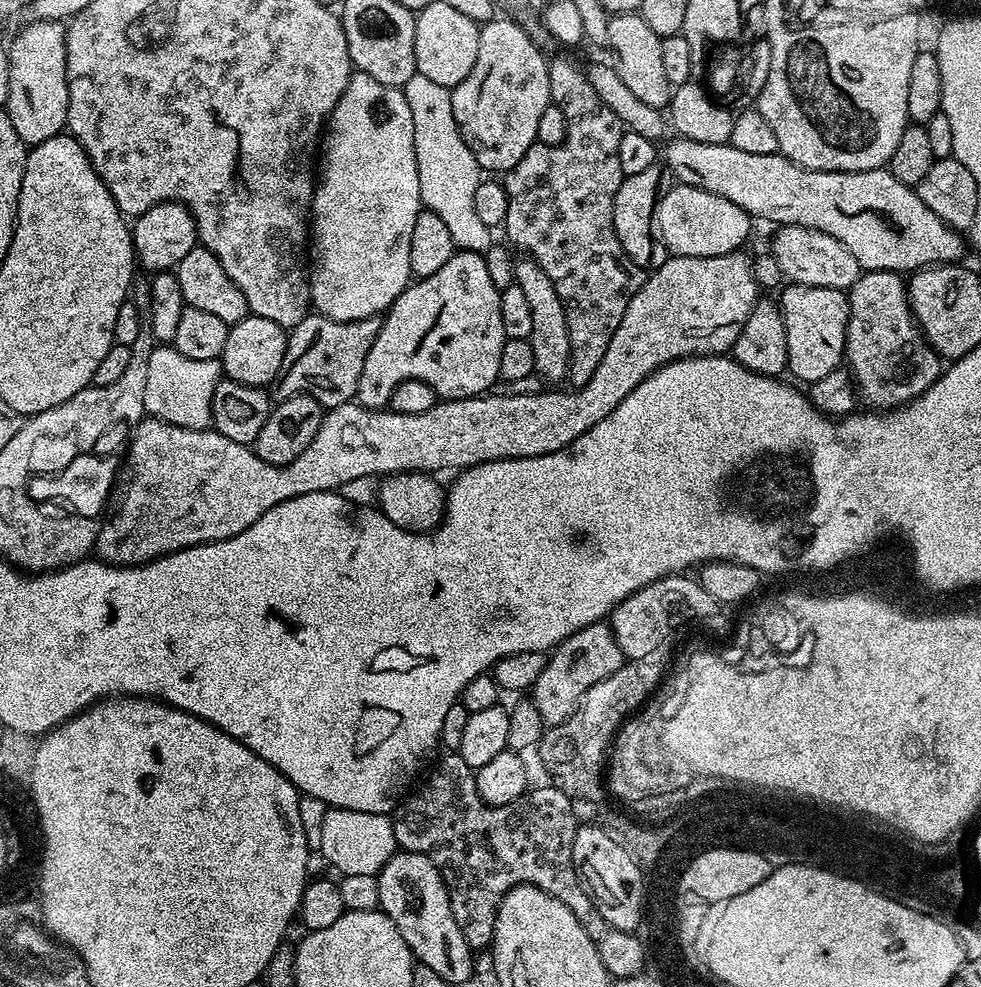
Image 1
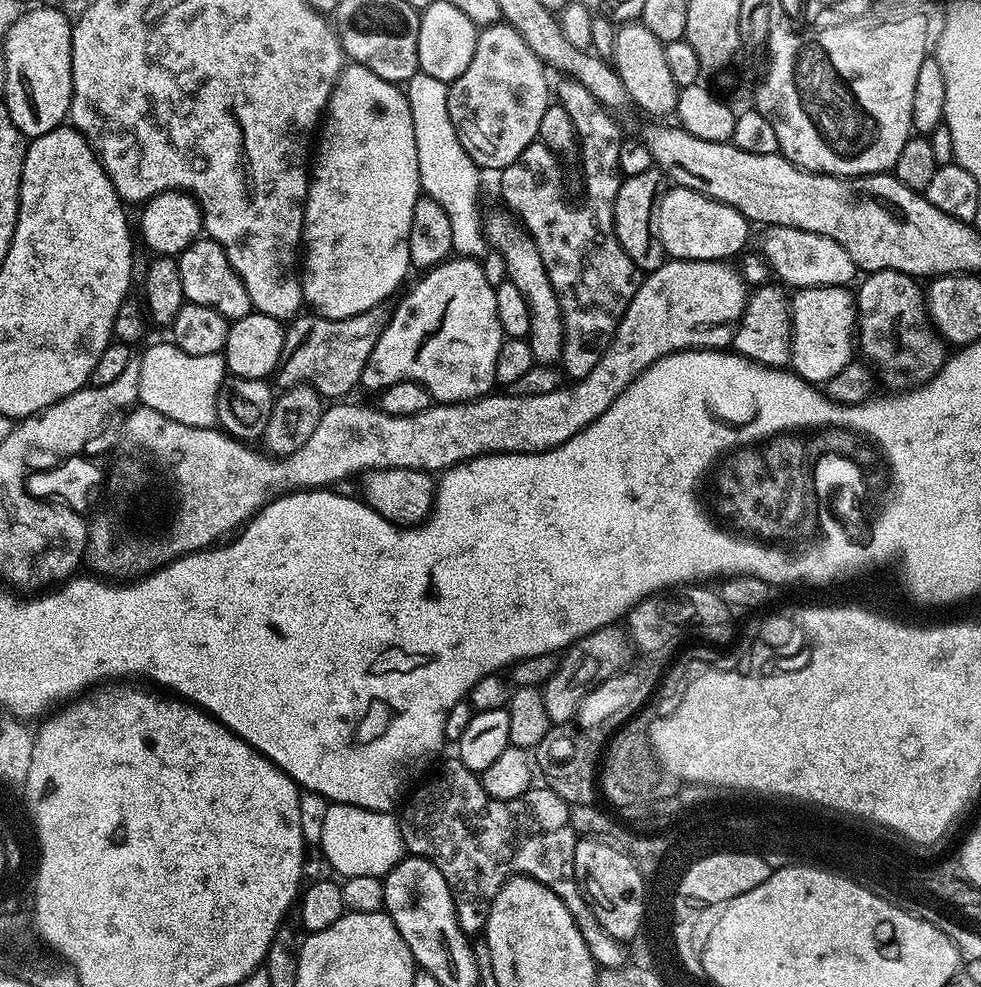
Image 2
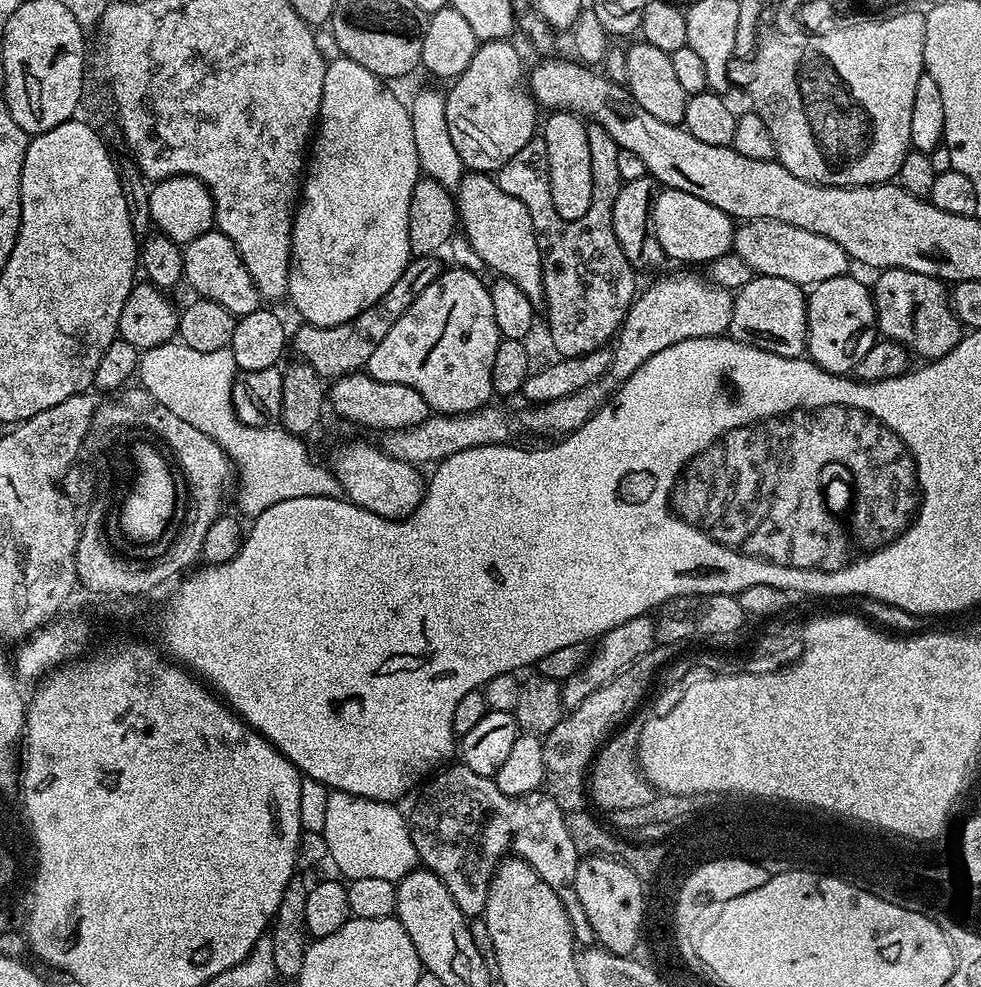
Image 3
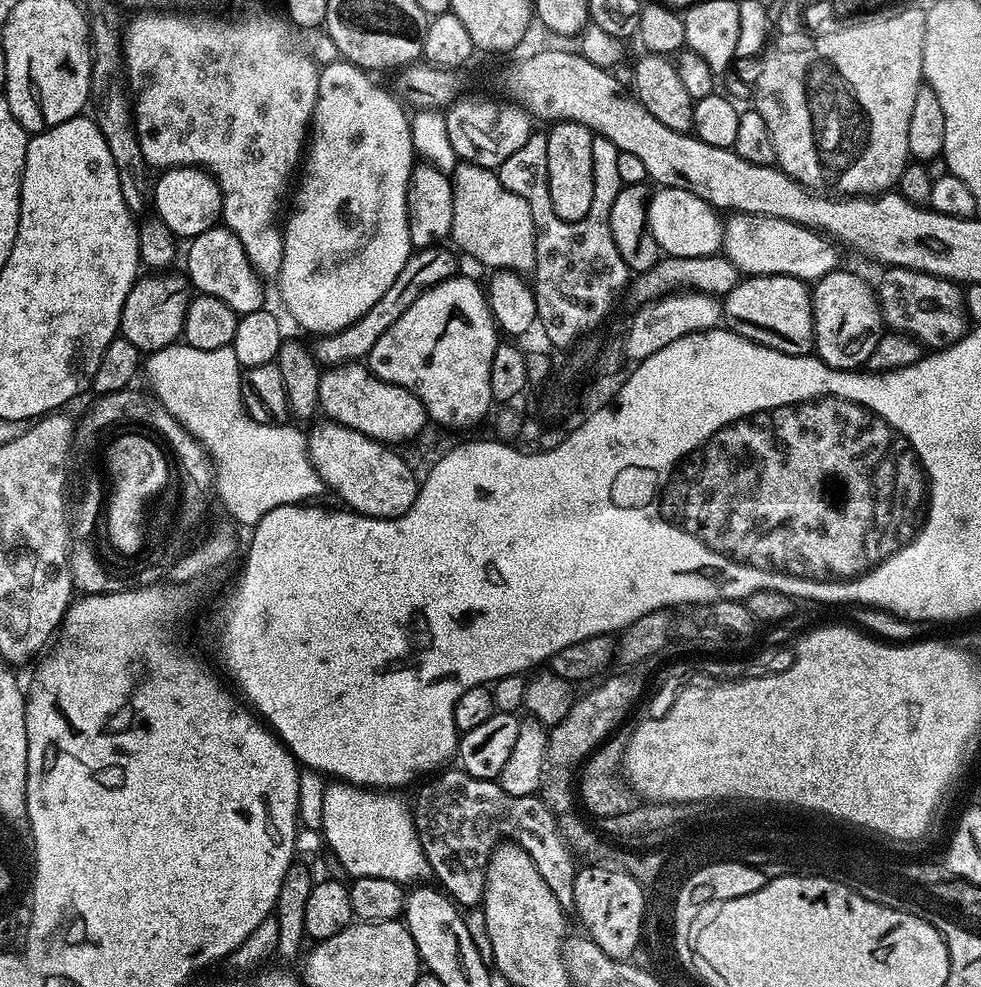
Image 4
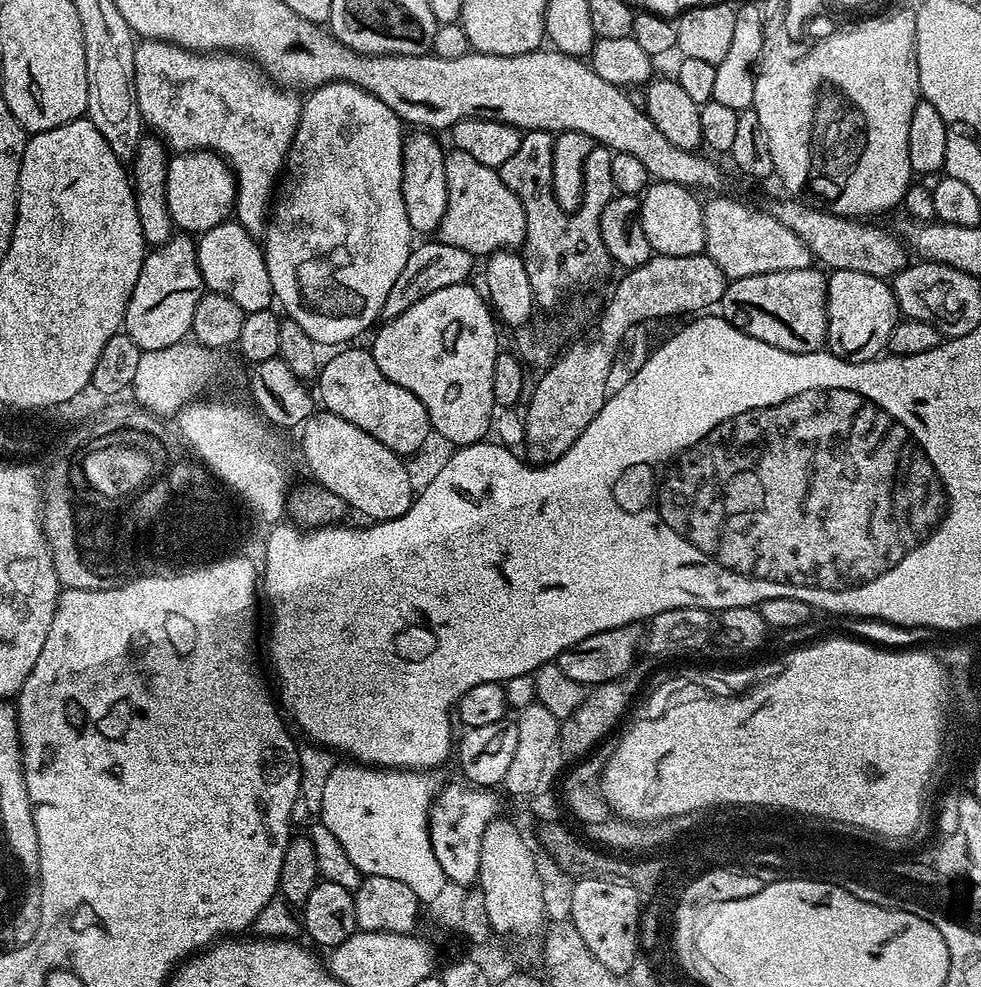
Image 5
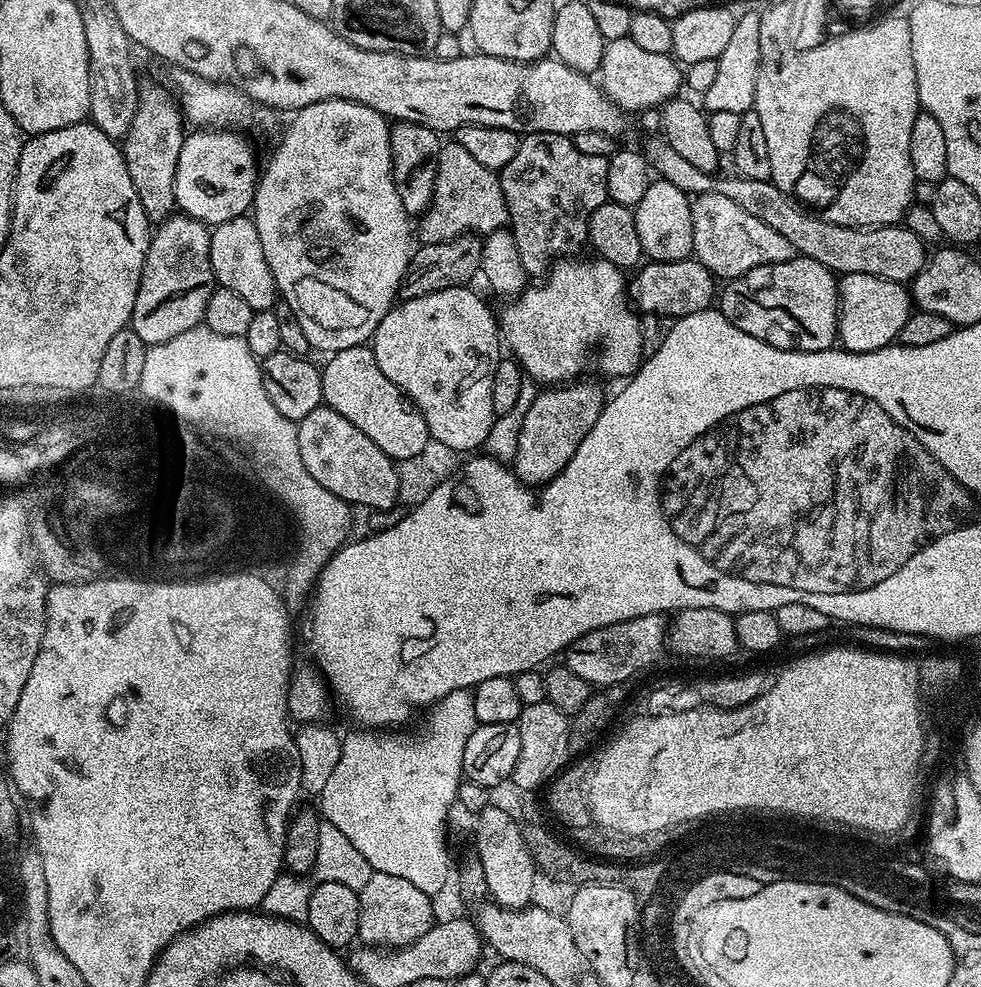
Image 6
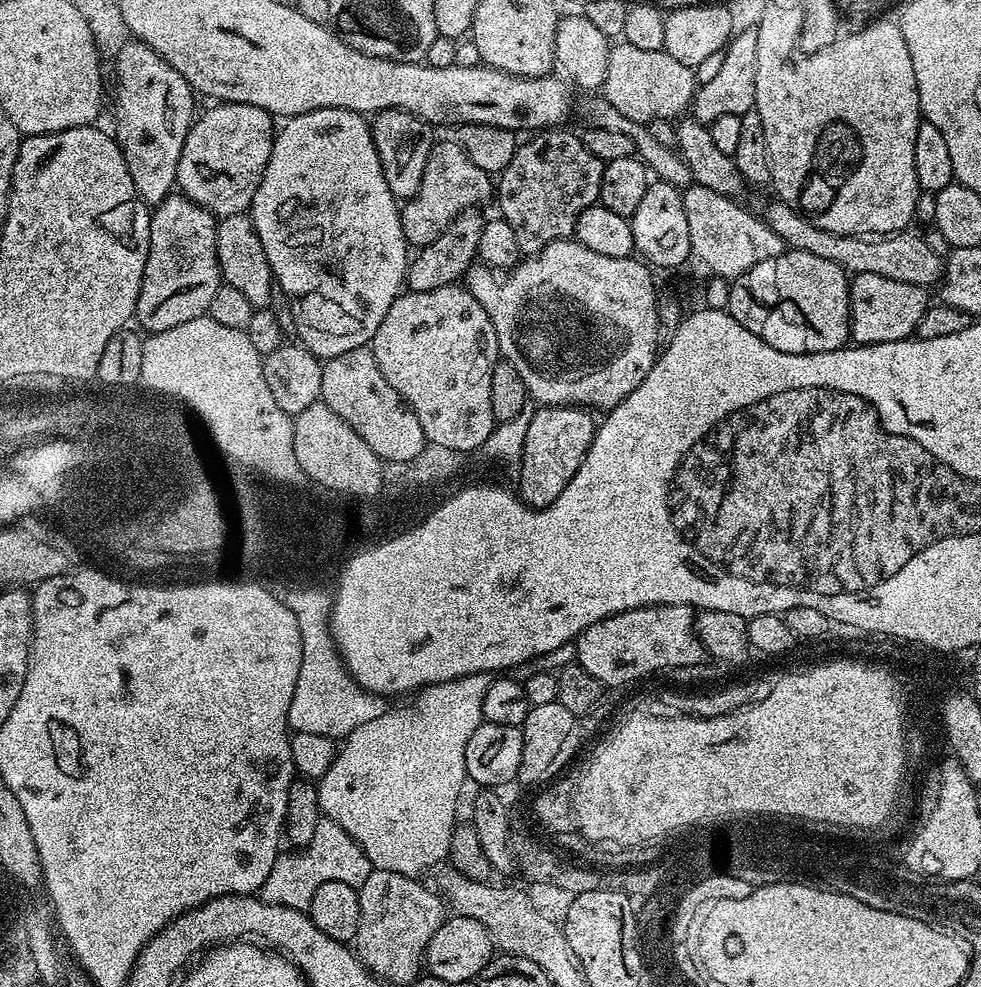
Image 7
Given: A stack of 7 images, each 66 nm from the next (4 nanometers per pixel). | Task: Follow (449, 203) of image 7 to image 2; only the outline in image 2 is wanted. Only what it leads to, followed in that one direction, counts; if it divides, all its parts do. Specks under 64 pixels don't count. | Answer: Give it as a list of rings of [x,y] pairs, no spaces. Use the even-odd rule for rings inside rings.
[[[504,210],[494,213],[489,220],[487,217],[483,221],[482,229],[489,245],[495,251],[497,248],[504,259],[504,268],[508,271],[507,283],[522,290],[522,298],[526,298],[526,306],[532,311],[526,339],[532,351],[533,361],[537,365],[555,365],[560,360],[564,345],[564,323],[558,298],[554,294],[554,286],[550,286],[546,266],[542,266],[542,254],[538,254],[538,246],[532,241],[532,235],[524,229],[524,225]]]

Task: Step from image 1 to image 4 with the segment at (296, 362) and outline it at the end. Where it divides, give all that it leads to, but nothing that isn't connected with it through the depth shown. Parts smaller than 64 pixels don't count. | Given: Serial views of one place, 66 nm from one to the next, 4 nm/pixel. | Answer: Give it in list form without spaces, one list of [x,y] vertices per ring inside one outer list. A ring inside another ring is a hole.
[[[437,246],[413,251],[412,255],[408,257],[406,266],[402,266],[402,274],[398,274],[398,278],[394,278],[390,290],[386,290],[386,294],[382,294],[382,298],[378,298],[378,302],[374,302],[374,306],[370,310],[366,310],[366,314],[362,314],[362,318],[358,318],[358,322],[346,326],[341,332],[321,335],[317,339],[320,341],[314,344],[316,359],[320,361],[321,365],[331,366],[363,361],[367,357],[368,351],[374,346],[374,342],[378,342],[378,338],[382,338],[382,334],[386,334],[386,330],[390,330],[390,326],[394,326],[394,322],[398,322],[398,318],[402,318],[402,314],[406,314],[406,310],[410,310],[410,306],[414,306],[414,302],[426,289],[438,286],[457,275],[457,253],[455,251],[447,252],[446,249],[447,247]]]

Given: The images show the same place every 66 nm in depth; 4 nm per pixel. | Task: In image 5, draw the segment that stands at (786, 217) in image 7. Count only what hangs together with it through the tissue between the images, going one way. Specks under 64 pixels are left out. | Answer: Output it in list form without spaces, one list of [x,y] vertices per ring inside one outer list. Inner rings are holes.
[[[783,199],[769,205],[768,211],[782,226],[792,230],[802,242],[806,242],[806,248],[810,250],[813,259],[825,269],[858,270],[860,273],[888,280],[908,266],[910,256],[907,247],[897,235],[894,237],[880,228],[866,226],[864,224],[867,223],[857,222],[849,217],[835,216],[816,206],[810,208],[800,203],[800,200]]]

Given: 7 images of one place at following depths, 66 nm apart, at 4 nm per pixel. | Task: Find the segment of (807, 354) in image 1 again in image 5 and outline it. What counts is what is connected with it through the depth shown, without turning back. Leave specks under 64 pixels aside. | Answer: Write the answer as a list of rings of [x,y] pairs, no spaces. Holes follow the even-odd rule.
[[[858,270],[829,271],[826,279],[824,318],[828,321],[827,351],[850,362],[877,359],[887,349],[890,330],[894,330],[897,320],[901,319],[891,283]]]

